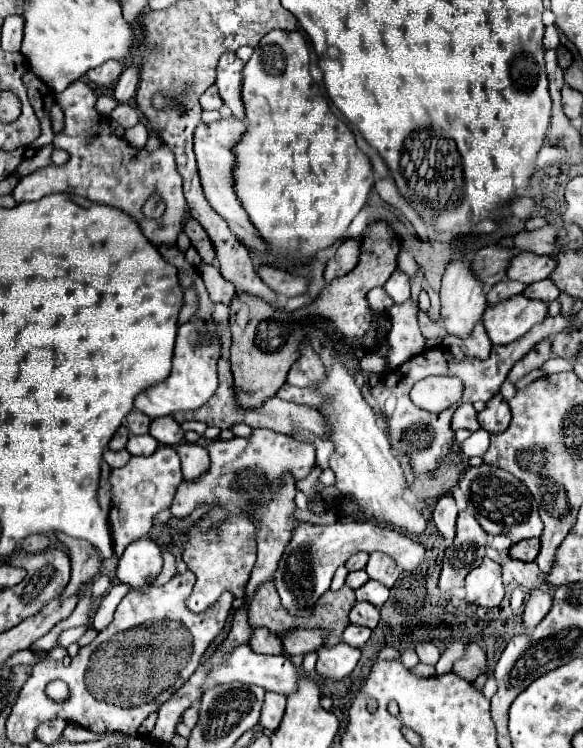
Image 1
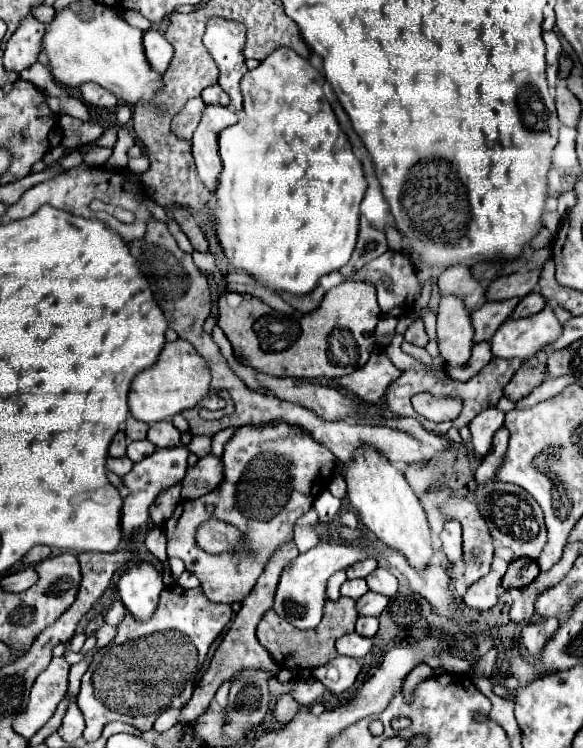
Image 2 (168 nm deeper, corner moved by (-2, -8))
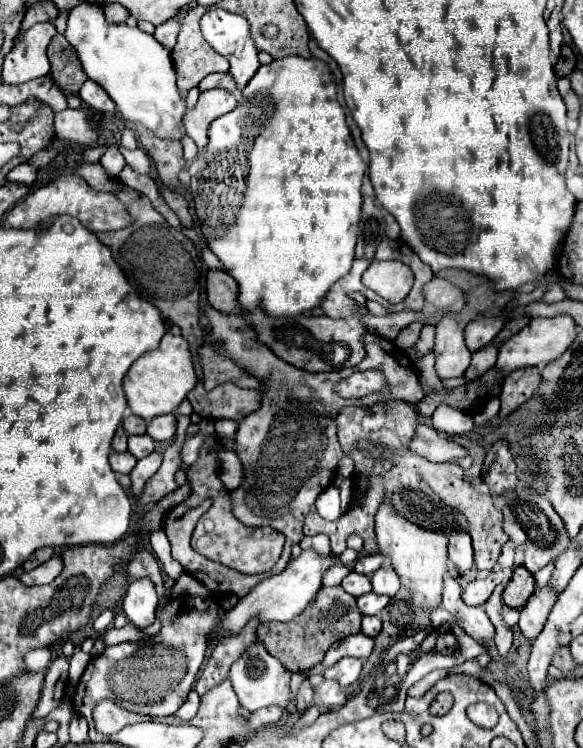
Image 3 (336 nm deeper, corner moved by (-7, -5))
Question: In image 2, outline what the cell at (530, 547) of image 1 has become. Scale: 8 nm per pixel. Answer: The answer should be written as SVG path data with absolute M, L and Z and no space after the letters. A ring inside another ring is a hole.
M516 559L508 565L508 571L502 579L502 587L504 589L524 589L526 585L532 583L532 579L536 579L538 575L538 565L536 561L528 561L528 559Z

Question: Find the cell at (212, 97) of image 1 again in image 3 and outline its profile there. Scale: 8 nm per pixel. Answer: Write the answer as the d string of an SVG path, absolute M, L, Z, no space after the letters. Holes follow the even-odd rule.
M215 72L215 74L209 74L209 76L199 84L199 90L201 90L201 92L213 90L213 88L223 88L223 90L233 92L237 86L235 86L235 82L233 82L233 78L231 78L229 74L219 74L219 72Z

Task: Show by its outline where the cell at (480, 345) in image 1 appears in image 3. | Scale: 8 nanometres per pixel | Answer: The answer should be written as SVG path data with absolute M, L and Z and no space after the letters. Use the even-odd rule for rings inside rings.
M493 344L483 346L481 350L477 350L477 352L473 354L471 366L469 366L467 372L465 372L465 378L467 378L467 380L475 380L475 378L483 376L489 368L493 368L495 362L497 362L497 352L499 352L499 350L497 350L497 346L493 346Z

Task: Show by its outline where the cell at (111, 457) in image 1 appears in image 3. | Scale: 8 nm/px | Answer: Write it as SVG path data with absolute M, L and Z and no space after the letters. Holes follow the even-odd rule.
M113 452L113 454L109 456L109 464L111 464L111 468L113 468L115 472L119 472L119 474L129 474L129 472L135 468L137 458L133 458L133 454L129 454L129 452L123 452L123 454Z

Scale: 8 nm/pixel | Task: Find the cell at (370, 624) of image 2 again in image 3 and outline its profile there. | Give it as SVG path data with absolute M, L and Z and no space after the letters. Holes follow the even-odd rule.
M363 616L363 634L375 638L381 632L381 620L377 616Z

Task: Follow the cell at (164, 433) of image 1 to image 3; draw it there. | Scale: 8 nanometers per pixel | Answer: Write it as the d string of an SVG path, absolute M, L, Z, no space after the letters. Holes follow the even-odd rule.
M173 414L157 416L147 424L147 434L153 440L173 440L177 430L177 418Z

